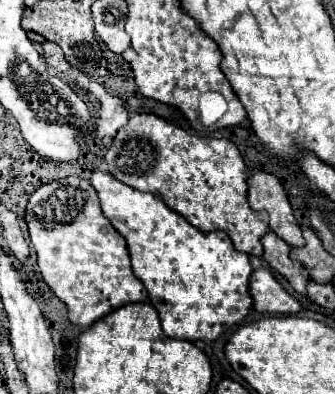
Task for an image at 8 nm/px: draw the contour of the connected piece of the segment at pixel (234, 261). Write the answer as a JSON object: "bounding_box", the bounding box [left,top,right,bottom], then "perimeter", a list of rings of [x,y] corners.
{"bounding_box":[89,170,253,340],"perimeter":[[[95,170],[89,182],[97,190],[103,214],[113,224],[113,228],[125,238],[133,274],[145,284],[149,302],[153,304],[153,308],[157,308],[163,332],[167,336],[183,340],[217,340],[223,332],[237,326],[247,316],[247,312],[251,310],[251,296],[247,284],[253,268],[249,264],[249,256],[237,252],[225,232],[201,232],[193,228],[161,198],[157,198],[155,194],[133,190],[131,186],[117,182],[117,178],[113,178],[109,172]]]}

